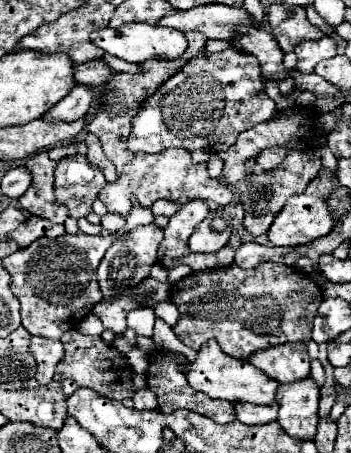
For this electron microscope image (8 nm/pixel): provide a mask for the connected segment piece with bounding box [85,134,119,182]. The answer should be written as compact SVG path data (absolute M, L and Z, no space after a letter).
M87 134L87 138L85 138L85 144L87 144L88 148L86 158L92 165L101 168L107 182L115 182L119 176L115 174L116 171L113 163L104 156L99 142L99 139L95 138L93 134Z

